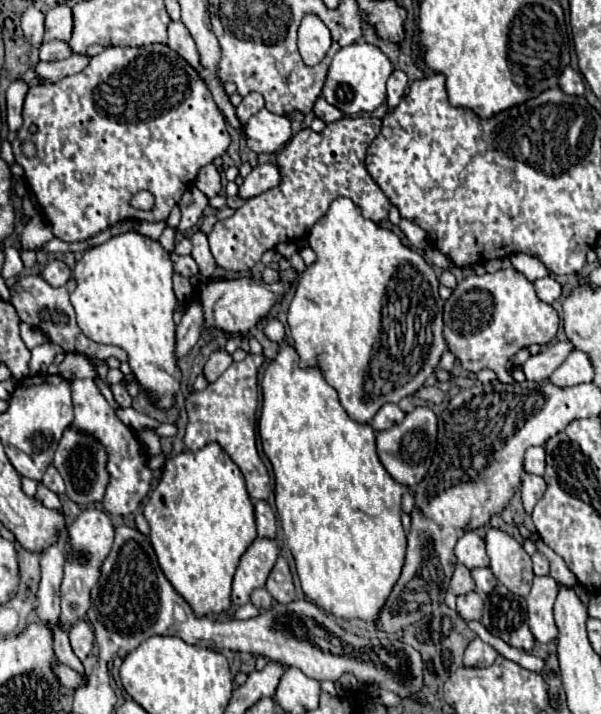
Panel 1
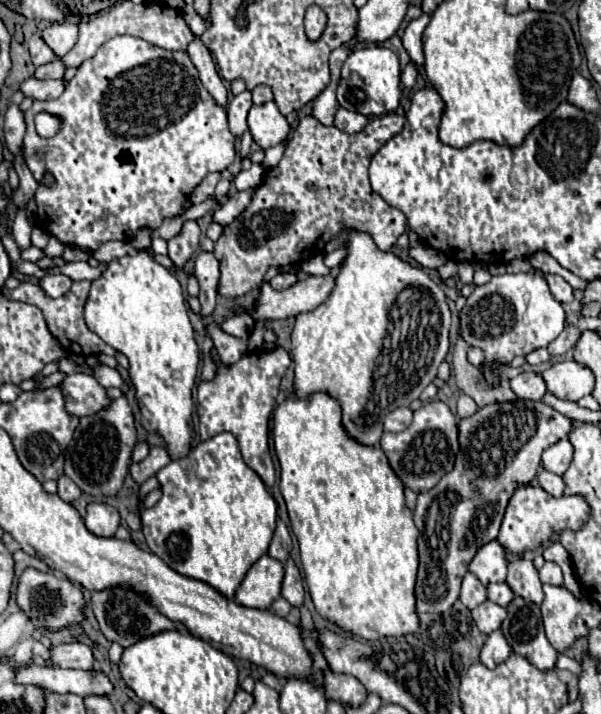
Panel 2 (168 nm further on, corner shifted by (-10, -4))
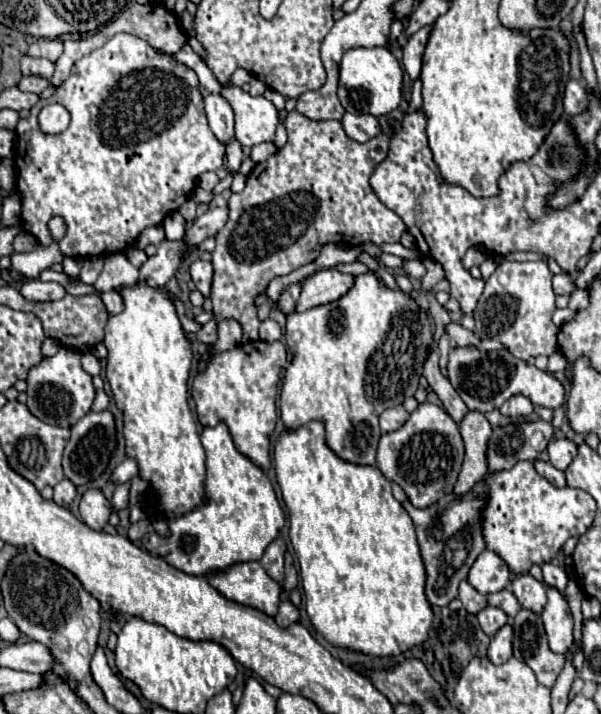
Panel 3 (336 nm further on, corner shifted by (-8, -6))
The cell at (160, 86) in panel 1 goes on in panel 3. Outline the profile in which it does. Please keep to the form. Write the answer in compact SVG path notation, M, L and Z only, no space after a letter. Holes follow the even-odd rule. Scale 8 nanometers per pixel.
M116 34L114 38L110 38L102 48L90 52L88 56L80 58L72 72L70 72L70 78L58 88L56 92L56 102L62 104L72 120L70 120L70 126L66 132L62 134L56 134L56 136L48 136L48 134L42 134L38 130L38 122L36 122L36 116L40 112L42 106L46 104L52 104L54 102L54 96L48 98L48 100L40 100L34 108L30 108L30 116L28 118L20 118L18 126L16 126L16 132L18 132L18 162L16 162L16 168L18 168L18 192L22 196L22 226L26 232L30 232L32 236L36 236L36 240L46 246L46 244L52 244L54 238L48 230L48 222L54 218L54 216L60 216L64 222L66 222L66 236L58 242L60 250L64 256L78 256L78 258L86 258L86 256L108 256L108 254L114 254L114 252L124 252L126 248L130 248L138 234L148 228L148 226L160 226L162 220L178 210L186 198L190 198L192 190L196 188L196 180L200 174L208 172L208 170L218 170L222 168L224 160L226 160L226 148L224 144L214 136L214 132L210 132L210 126L208 126L208 120L206 120L206 114L204 114L204 100L202 100L202 94L200 94L200 88L198 88L198 76L194 70L186 68L184 64L178 64L170 54L160 54L156 48L152 48L150 44L146 44L144 40L140 40L138 36L132 36L132 34Z

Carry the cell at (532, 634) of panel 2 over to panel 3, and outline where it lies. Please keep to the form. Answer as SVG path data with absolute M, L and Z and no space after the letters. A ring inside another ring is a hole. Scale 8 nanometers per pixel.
M522 608L510 624L514 628L514 658L528 664L540 684L552 688L564 666L564 656L548 648L540 614Z

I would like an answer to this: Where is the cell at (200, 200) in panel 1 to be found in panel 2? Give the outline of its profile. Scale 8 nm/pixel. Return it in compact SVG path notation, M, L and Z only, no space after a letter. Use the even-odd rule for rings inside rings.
M186 220L182 224L180 234L168 240L168 258L176 268L182 268L190 260L190 256L198 250L198 238L200 238L198 224Z

